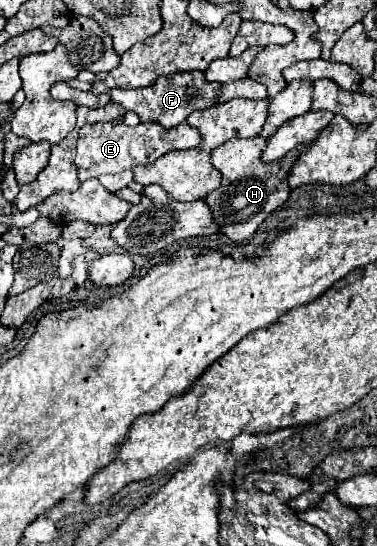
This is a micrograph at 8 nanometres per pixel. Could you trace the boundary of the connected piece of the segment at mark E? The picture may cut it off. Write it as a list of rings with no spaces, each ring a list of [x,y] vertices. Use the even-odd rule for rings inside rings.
[[[140,122],[134,128],[126,124],[86,124],[80,128],[74,162],[78,166],[78,178],[80,182],[84,182],[102,174],[118,174],[122,170],[130,170],[136,164],[152,164],[172,150],[196,148],[200,146],[200,142],[200,130],[190,126],[188,122],[182,122],[174,128],[164,128],[156,122]]]

